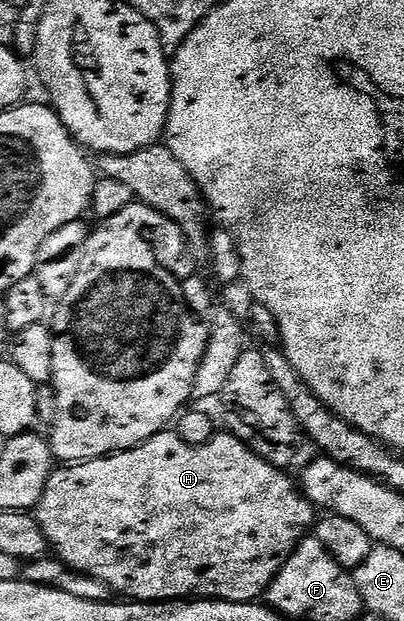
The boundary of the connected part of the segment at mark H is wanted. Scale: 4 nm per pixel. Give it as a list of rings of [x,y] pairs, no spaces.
[[[164,431],[153,435],[147,441],[124,453],[110,453],[107,457],[98,457],[92,461],[81,461],[59,467],[51,474],[39,504],[34,510],[34,517],[39,521],[48,546],[54,556],[79,573],[93,579],[101,579],[111,588],[112,594],[130,599],[135,603],[166,603],[180,599],[214,599],[216,601],[246,601],[255,603],[266,594],[269,583],[281,571],[281,567],[291,558],[299,542],[312,532],[317,520],[317,510],[306,497],[300,486],[286,477],[284,470],[271,465],[230,431],[216,432],[204,445],[190,445],[179,438],[178,432]]]

